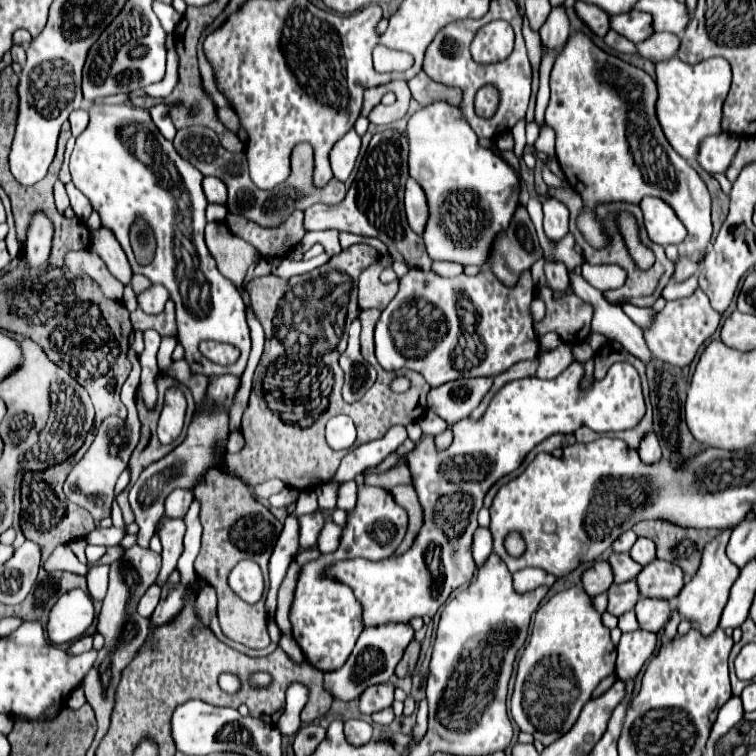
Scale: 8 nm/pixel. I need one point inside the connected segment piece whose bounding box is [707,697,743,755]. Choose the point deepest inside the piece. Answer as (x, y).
(731, 713)

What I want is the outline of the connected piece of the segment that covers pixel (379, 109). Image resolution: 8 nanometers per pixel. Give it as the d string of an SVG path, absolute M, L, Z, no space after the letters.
M399 99L392 105L380 103L369 114L369 121L375 125L393 125L406 115L409 103L399 103Z

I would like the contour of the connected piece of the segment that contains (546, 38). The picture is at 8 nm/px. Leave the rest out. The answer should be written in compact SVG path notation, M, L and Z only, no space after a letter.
M559 5L559 7L553 7L545 25L539 29L539 35L541 35L541 41L545 45L543 53L549 51L549 49L555 49L555 47L563 47L567 37L569 37L569 19L565 15L565 7Z

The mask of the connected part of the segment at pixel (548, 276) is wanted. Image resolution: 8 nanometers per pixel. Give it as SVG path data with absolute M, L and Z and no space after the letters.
M545 263L545 287L555 293L565 293L569 289L569 275L563 263Z

